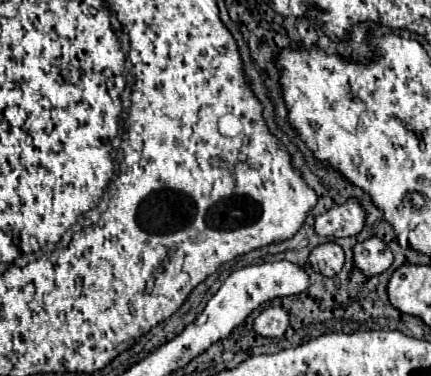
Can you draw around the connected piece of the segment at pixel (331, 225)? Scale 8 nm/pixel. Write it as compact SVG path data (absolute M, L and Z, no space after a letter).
M352 197L322 213L316 219L314 229L324 237L352 237L362 231L364 221L366 221L366 211L360 205L360 201Z

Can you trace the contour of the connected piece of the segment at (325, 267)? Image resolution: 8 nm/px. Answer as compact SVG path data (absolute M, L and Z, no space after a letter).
M324 243L318 245L312 253L310 253L310 265L314 271L326 275L326 277L334 277L342 265L344 265L344 251L338 243Z

